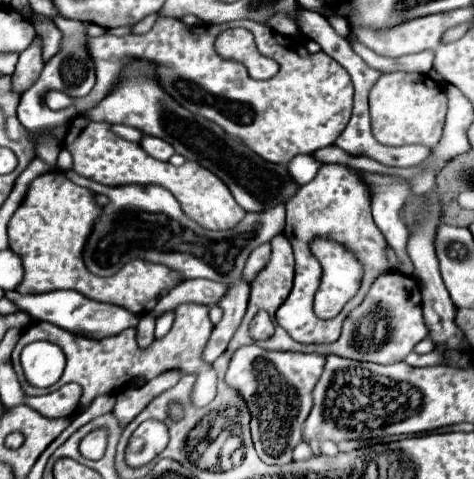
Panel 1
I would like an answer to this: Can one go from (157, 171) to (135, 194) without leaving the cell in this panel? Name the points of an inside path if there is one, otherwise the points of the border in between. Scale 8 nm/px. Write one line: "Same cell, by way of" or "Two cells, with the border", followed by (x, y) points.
Two cells, with the border (84, 177), (110, 187), (129, 184), (163, 185), (174, 194), (174, 197), (176, 197), (181, 205), (183, 214), (189, 218)

